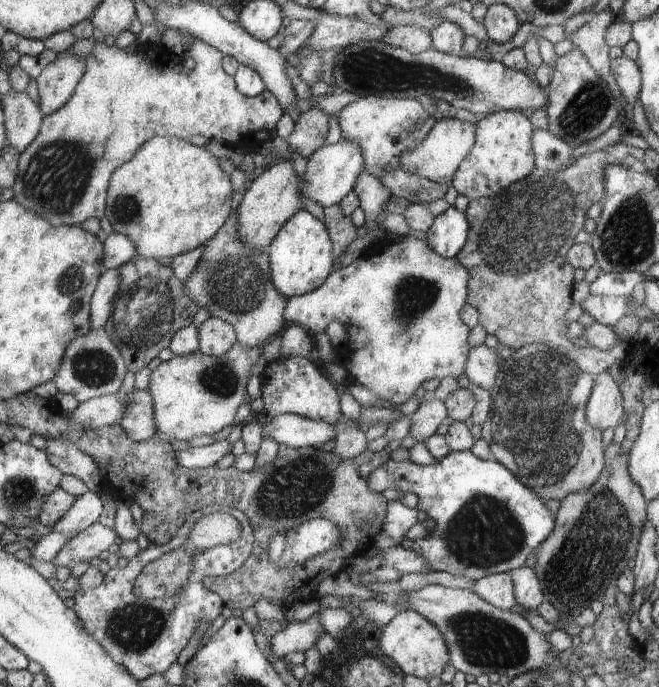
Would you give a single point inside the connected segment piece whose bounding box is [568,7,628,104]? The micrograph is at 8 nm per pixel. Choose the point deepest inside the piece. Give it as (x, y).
(589, 39)

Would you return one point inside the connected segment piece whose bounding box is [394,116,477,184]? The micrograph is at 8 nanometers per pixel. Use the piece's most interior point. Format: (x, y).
(438, 157)

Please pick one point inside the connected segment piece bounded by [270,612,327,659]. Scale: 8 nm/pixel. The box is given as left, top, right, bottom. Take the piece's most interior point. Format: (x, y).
(297, 636)

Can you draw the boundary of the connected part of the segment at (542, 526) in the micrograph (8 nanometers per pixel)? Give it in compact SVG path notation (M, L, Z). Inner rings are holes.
M451 451L443 460L428 466L419 466L410 460L396 462L390 459L388 464L378 466L372 473L368 485L378 493L395 489L404 494L416 494L418 511L426 512L430 519L434 519L436 526L430 536L422 539L404 538L400 546L422 556L432 571L466 576L476 581L490 574L509 573L510 570L521 568L530 553L554 532L557 525L556 513L548 510L546 501L530 490L530 486L521 483L508 467L493 459L480 460L471 451Z

